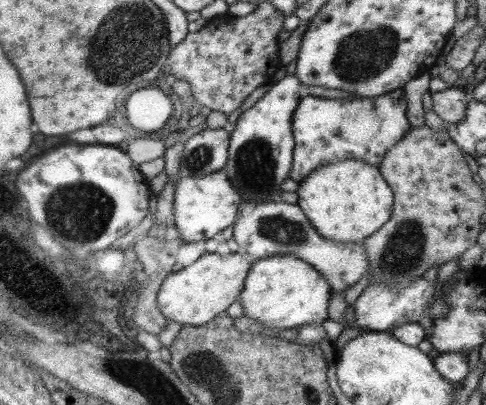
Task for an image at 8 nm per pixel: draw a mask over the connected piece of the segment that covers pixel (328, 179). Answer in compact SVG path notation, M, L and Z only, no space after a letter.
M341 160L312 171L299 182L297 205L324 238L356 242L366 240L390 220L394 193L378 167L360 160Z

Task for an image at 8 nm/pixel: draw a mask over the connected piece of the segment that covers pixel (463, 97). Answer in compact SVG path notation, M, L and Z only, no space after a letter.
M450 86L445 90L432 94L433 111L446 124L462 123L464 117L466 117L469 98L466 89Z

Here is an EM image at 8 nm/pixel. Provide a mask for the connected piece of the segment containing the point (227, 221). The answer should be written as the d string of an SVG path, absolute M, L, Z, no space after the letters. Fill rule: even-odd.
M224 170L208 176L180 179L175 186L174 219L178 228L177 237L184 243L200 242L217 238L224 228L235 224L242 204L240 192L236 192L232 180L228 180Z

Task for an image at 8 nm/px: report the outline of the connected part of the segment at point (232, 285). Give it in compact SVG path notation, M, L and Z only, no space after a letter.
M239 252L227 255L206 253L196 262L170 273L162 282L157 295L157 304L168 322L182 326L203 326L216 315L226 312L244 291L244 280L250 272L252 262L246 261Z

